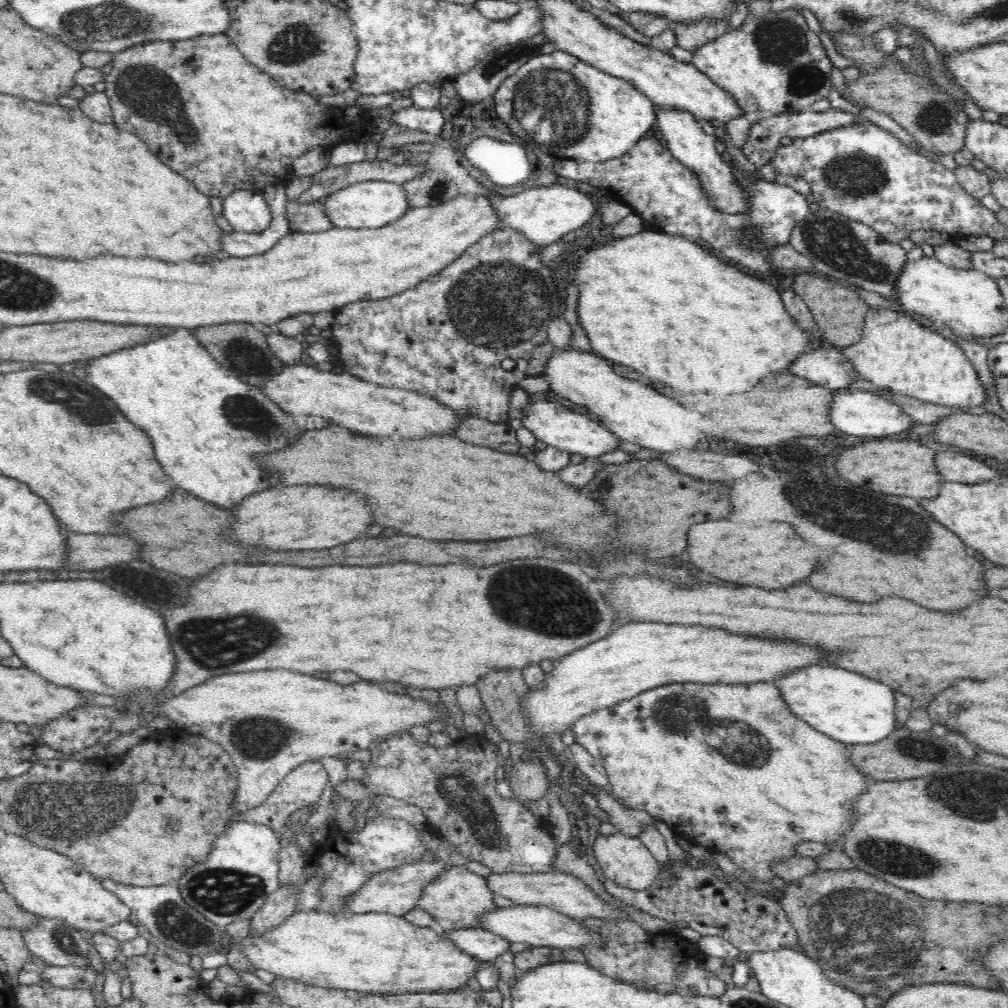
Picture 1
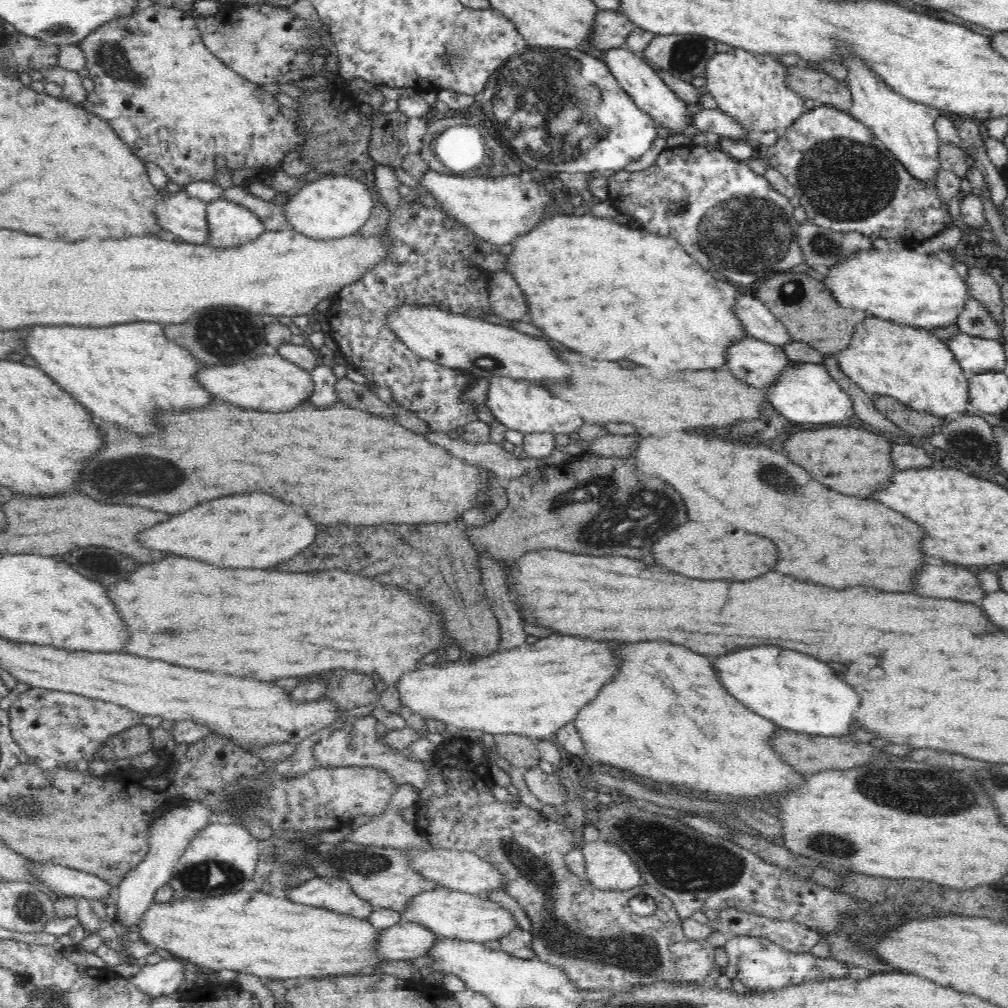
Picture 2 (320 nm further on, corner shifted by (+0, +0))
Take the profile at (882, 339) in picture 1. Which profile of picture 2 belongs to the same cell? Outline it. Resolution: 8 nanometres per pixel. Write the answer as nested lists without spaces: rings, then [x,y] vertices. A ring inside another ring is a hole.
[[[867,316],[858,322],[850,344],[835,357],[840,370],[866,393],[890,396],[914,410],[943,418],[969,410],[964,369],[932,331]]]

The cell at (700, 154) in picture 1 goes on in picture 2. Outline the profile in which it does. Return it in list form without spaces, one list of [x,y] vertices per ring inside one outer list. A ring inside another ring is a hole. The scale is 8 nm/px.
[[[623,46],[602,51],[600,60],[605,63],[610,73],[616,78],[618,85],[632,97],[640,110],[654,120],[654,123],[662,125],[674,133],[687,130],[688,126],[693,123],[691,120],[692,109],[678,98],[674,91],[670,90],[659,73],[650,67],[639,54]]]

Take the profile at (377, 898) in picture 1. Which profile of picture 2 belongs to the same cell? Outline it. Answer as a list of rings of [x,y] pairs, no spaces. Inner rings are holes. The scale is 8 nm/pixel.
[[[314,876],[298,886],[286,888],[284,896],[298,904],[328,909],[358,919],[366,919],[374,908],[360,899],[346,881],[336,877],[325,879]]]

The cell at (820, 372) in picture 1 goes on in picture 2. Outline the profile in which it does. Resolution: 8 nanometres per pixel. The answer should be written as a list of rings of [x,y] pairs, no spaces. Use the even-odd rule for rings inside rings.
[[[744,334],[726,346],[726,366],[730,373],[750,387],[770,386],[790,362],[782,347]]]

